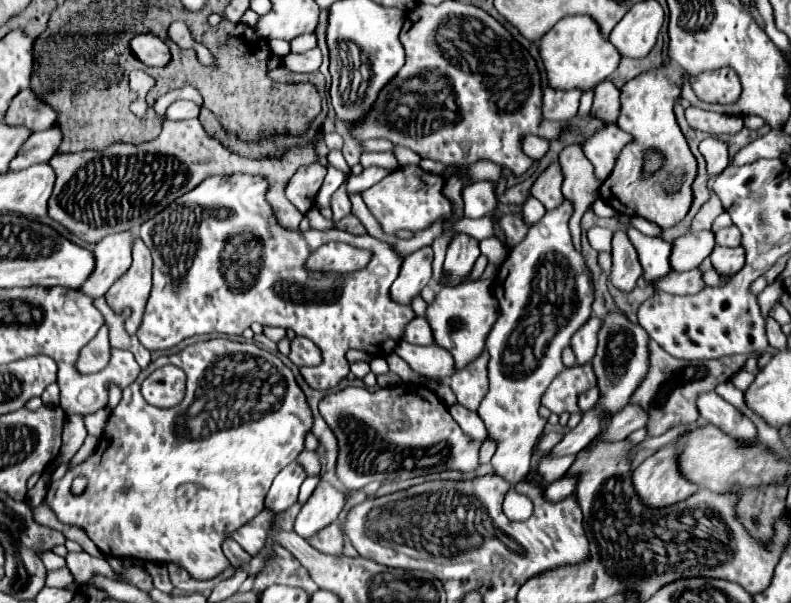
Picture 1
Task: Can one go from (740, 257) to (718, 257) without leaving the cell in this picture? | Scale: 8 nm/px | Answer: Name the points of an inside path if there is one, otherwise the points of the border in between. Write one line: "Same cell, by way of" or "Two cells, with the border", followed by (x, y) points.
Same cell, by way of (730, 260)

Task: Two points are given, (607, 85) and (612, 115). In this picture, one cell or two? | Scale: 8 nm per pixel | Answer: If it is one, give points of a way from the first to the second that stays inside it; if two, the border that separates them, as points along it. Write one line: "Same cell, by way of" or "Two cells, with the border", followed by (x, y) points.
Same cell, by way of (610, 100)

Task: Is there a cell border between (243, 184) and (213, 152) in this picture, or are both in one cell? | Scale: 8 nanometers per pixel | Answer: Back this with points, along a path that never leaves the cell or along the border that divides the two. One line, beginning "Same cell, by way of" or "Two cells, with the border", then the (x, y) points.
Two cells, with the border (194, 190), (206, 178), (226, 177), (234, 174), (261, 176), (267, 182), (265, 197), (271, 206), (272, 212)

